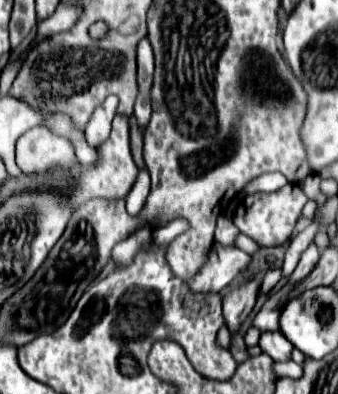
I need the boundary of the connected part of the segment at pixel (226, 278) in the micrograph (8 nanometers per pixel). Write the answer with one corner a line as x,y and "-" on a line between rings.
212,244
206,262
186,282
192,292
220,292
228,288
234,278
248,266
250,256
236,246

